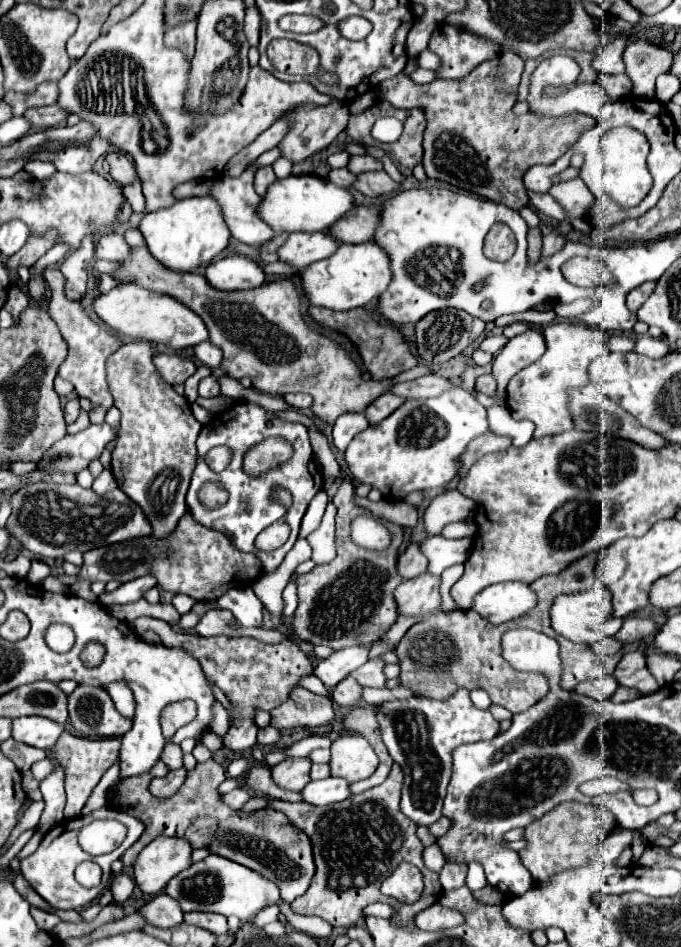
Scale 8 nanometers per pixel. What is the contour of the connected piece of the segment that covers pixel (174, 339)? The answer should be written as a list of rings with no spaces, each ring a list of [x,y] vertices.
[[[120,284],[108,294],[102,294],[94,300],[96,314],[118,334],[130,336],[136,340],[148,340],[156,344],[166,344],[170,348],[188,348],[208,340],[208,328],[202,318],[192,312],[188,306],[178,302],[168,294],[158,294],[146,290],[138,284]]]

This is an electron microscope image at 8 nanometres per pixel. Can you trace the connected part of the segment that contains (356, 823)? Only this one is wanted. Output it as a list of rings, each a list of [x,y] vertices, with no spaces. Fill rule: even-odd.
[[[394,764],[384,784],[374,786],[362,794],[350,796],[338,804],[312,808],[304,802],[298,804],[282,800],[270,802],[270,806],[282,810],[296,828],[306,832],[314,846],[316,874],[306,894],[302,894],[290,904],[292,912],[300,916],[318,916],[330,922],[334,928],[350,928],[358,926],[364,920],[364,908],[368,904],[388,902],[400,910],[396,918],[400,920],[400,924],[414,926],[414,916],[420,910],[438,902],[440,894],[438,874],[424,866],[422,858],[424,846],[416,836],[418,826],[412,824],[412,820],[408,820],[400,812],[400,788],[402,788],[402,770],[398,764]],[[400,862],[410,862],[418,866],[424,874],[424,892],[420,900],[412,904],[380,894],[382,880],[386,880]]]

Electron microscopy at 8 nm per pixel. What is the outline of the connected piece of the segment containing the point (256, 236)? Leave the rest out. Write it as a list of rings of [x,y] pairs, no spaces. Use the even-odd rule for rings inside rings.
[[[252,164],[250,168],[246,168],[246,172],[242,172],[242,176],[238,178],[218,178],[210,190],[212,198],[218,200],[218,204],[222,206],[224,210],[224,220],[230,228],[230,234],[234,240],[238,242],[244,242],[244,244],[250,244],[250,246],[262,246],[262,244],[268,244],[274,236],[276,236],[276,230],[272,226],[268,226],[260,216],[258,216],[258,204],[260,204],[260,196],[256,194],[254,190],[254,174],[256,174],[256,166]]]

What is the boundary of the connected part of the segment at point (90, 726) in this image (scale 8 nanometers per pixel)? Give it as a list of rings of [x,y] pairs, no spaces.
[[[80,684],[68,696],[72,726],[86,738],[120,738],[132,728],[132,720],[120,716],[104,688]]]

